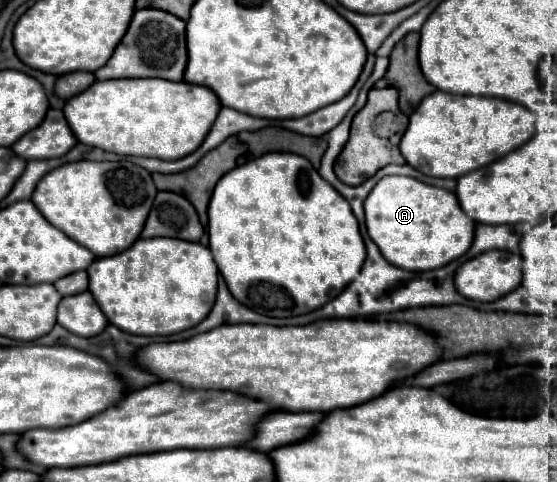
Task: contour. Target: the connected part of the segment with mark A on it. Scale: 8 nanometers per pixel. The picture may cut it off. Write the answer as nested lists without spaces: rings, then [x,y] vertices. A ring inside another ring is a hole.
[[[384,177],[378,181],[378,185],[370,191],[366,203],[366,229],[370,239],[378,245],[386,261],[394,263],[396,267],[402,267],[406,271],[432,271],[438,267],[448,265],[450,261],[462,257],[474,239],[476,223],[462,211],[456,195],[452,191],[426,185],[414,177]]]

